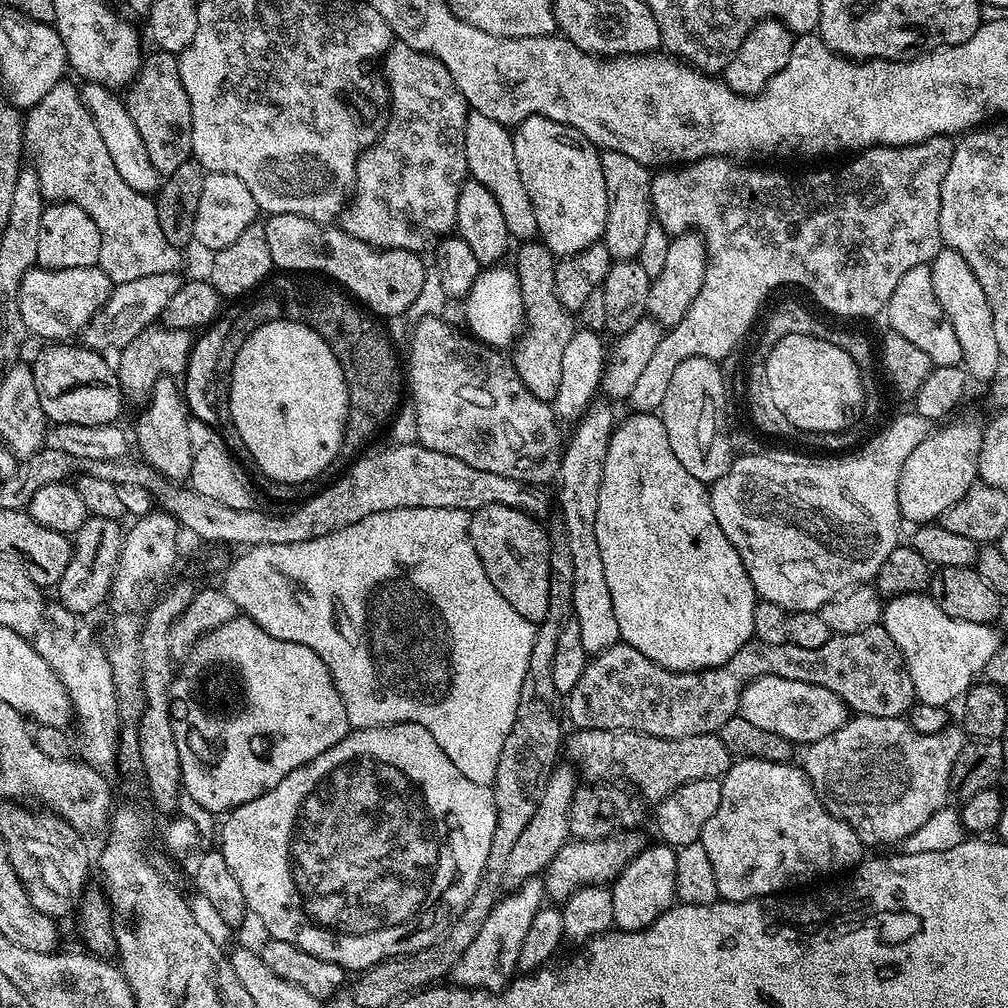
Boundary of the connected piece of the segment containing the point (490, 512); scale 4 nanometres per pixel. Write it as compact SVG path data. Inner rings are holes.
M488 504L485 508L477 508L475 512L471 513L466 529L468 538L486 570L490 582L494 582L494 590L498 590L498 594L502 594L502 598L506 598L506 602L510 602L510 606L514 606L514 610L518 610L518 614L522 614L522 618L531 620L535 625L540 625L546 616L550 589L548 585L550 543L548 544L547 534L540 529L540 524L539 519L530 517L525 512L519 512L501 504Z

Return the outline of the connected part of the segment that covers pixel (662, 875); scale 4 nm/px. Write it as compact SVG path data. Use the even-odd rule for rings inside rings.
M655 842L647 848L641 847L628 861L626 867L611 881L614 898L614 925L622 932L640 932L660 917L676 900L674 886L674 862L676 849L663 843Z

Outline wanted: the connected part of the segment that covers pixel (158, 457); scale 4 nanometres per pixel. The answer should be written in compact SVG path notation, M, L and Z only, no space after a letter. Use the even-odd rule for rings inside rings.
M172 378L160 380L148 393L144 406L136 420L136 436L134 432L135 447L136 444L140 447L139 455L145 464L161 472L167 480L187 481L192 474L194 439L192 428L188 425L190 413L181 385Z

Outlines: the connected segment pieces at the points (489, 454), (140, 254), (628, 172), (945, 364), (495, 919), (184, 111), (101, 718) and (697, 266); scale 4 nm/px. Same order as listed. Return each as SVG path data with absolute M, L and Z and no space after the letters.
M429 314L415 321L416 329L412 332L412 353L409 354L408 360L406 356L406 384L410 392L412 388L410 407L414 413L415 439L430 450L450 454L454 458L466 462L466 466L474 466L474 470L490 470L490 474L502 474L506 478L523 480L537 486L547 485L547 480L555 481L560 470L560 454L562 451L562 436L560 440L562 424L556 415L555 407L549 401L534 398L534 394L530 394L530 390L526 390L522 378L518 378L516 367L501 349L491 348L489 344L482 344L469 335L467 331L461 330L459 332L454 325L447 324L446 321L440 319L444 318L436 314Z
M65 78L56 84L54 90L42 98L42 102L27 109L24 118L24 147L36 159L34 167L45 201L77 204L86 210L86 214L90 214L90 218L94 218L94 226L98 226L102 238L98 266L112 280L113 285L134 282L134 278L147 278L149 274L180 272L181 249L166 242L166 234L162 234L162 226L158 226L155 199L126 186L102 142L102 134L98 134L98 126L94 126L94 118L80 96L80 88L72 85L70 80Z
M601 151L608 191L608 217L604 223L602 243L607 246L613 261L636 260L646 238L646 230L654 222L652 211L652 178L649 165L630 158L630 154Z
M919 264L914 270L906 270L898 286L894 286L894 294L890 294L890 302L886 309L887 327L893 332L902 334L913 346L918 346L932 359L937 368L955 368L963 365L962 346L954 335L954 326L950 326L950 318L938 306L938 298L934 295L932 269L929 265Z
M540 878L522 882L522 886L501 895L494 910L490 910L490 918L482 922L482 930L478 930L474 942L467 947L466 954L462 954L453 966L451 979L461 988L489 990L499 990L509 983L517 971L518 954L522 950L522 941L530 931L530 921L534 914L538 914L545 900L544 882Z
M171 52L153 53L153 56L145 55L139 75L127 89L126 103L134 126L138 126L138 134L142 134L150 162L154 162L161 177L166 177L192 156L190 98L186 98L186 86L182 86L182 74L178 74L179 59Z
M59 602L49 603L44 610L44 621L36 631L34 643L38 654L46 658L46 662L60 675L60 680L72 699L72 711L75 719L80 719L80 740L78 736L78 752L83 763L89 764L91 768L108 770L111 764L115 765L118 760L118 749L120 747L120 715L118 714L118 698L114 690L114 678L112 677L112 661L100 649L92 628L87 624L85 617L79 612L70 610Z
M680 230L668 241L668 249L660 269L652 276L652 285L648 295L647 315L667 330L682 322L704 285L708 269L708 247L704 238L695 230Z

